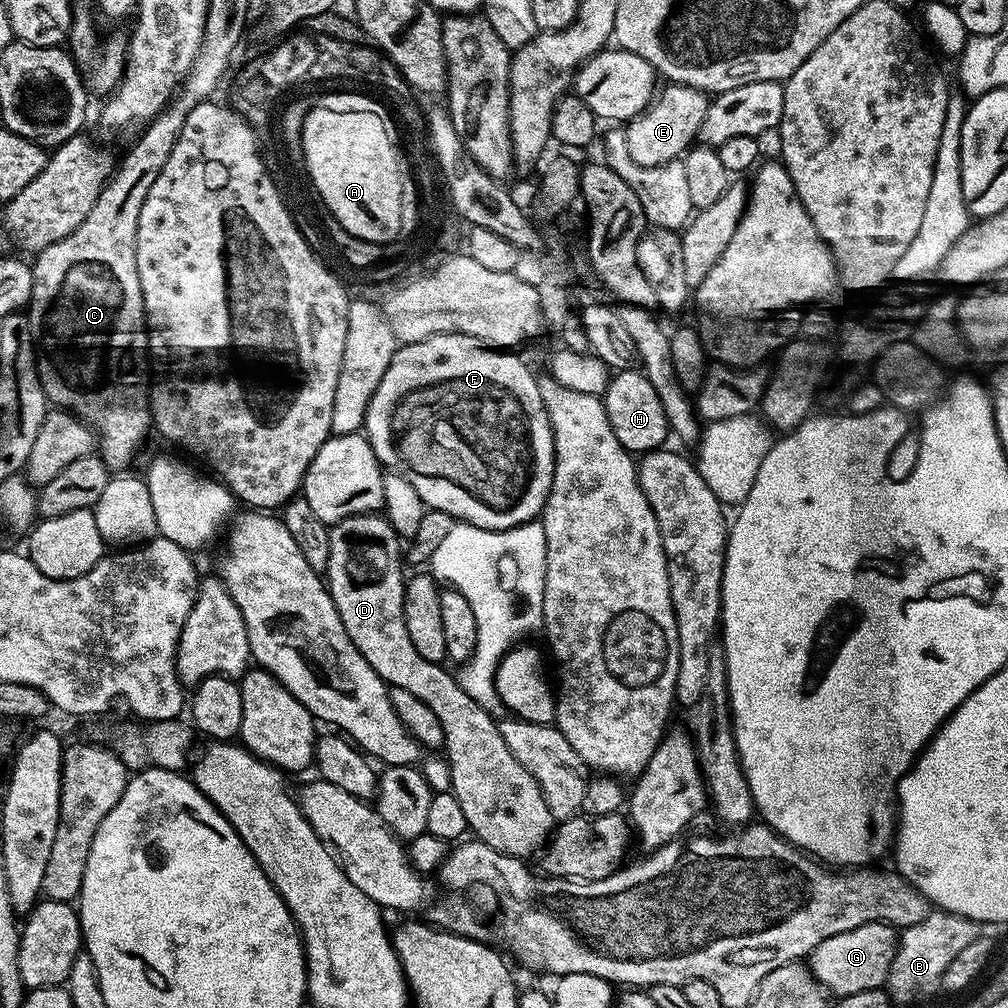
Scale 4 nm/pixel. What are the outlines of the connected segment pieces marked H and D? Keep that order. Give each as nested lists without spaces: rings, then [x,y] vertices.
[[[620,370],[608,381],[608,388],[602,397],[604,409],[610,418],[610,426],[622,442],[622,446],[630,453],[643,454],[655,452],[665,447],[664,439],[670,436],[666,410],[658,398],[654,386],[640,370]]]
[[[365,514],[348,516],[345,520],[331,525],[328,541],[330,554],[326,583],[328,593],[331,594],[334,606],[342,618],[346,634],[354,642],[362,658],[366,658],[368,665],[384,679],[385,684],[392,688],[405,688],[410,690],[410,694],[414,694],[414,698],[422,698],[422,702],[426,702],[426,706],[434,710],[438,722],[442,722],[442,752],[448,761],[450,791],[454,798],[458,798],[458,803],[466,814],[468,832],[486,846],[507,856],[528,858],[535,848],[543,849],[554,831],[554,821],[538,782],[532,777],[530,770],[526,770],[526,766],[522,766],[522,762],[518,762],[518,758],[510,754],[510,746],[502,742],[499,723],[495,719],[492,721],[489,709],[474,702],[474,698],[470,698],[470,694],[462,690],[459,679],[444,669],[443,663],[426,662],[426,658],[422,658],[422,654],[414,650],[414,642],[410,642],[410,633],[406,630],[404,617],[406,564],[402,559],[402,539],[399,533],[386,515]]]

